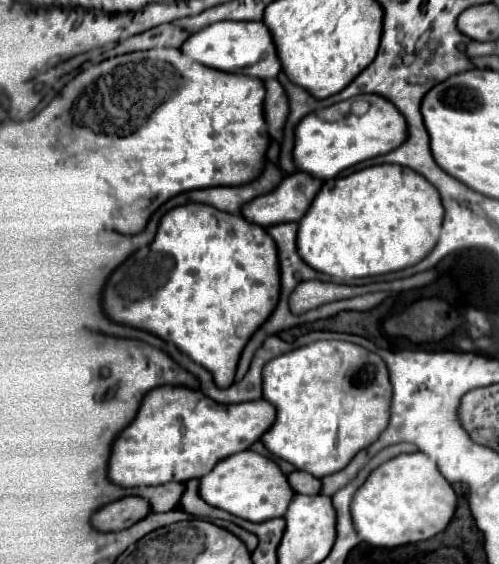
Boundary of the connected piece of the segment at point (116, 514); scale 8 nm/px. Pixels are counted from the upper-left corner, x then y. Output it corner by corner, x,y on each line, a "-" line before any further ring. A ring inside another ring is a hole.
126,496
116,502
106,504
92,516
92,526
102,532
116,532
130,528
152,512
150,502
140,496

